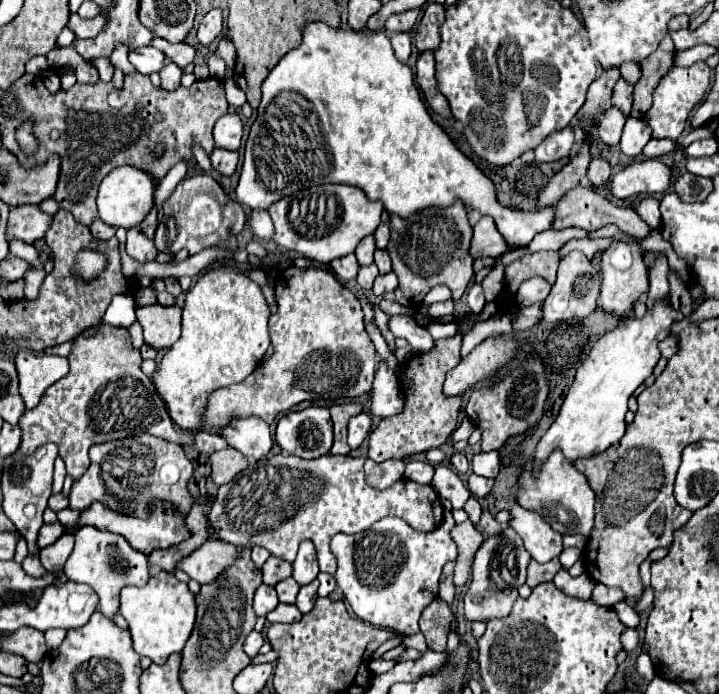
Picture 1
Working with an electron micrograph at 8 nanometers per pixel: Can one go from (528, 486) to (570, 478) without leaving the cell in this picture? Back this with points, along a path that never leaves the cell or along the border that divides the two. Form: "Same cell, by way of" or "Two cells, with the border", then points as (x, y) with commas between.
Same cell, by way of (547, 496)

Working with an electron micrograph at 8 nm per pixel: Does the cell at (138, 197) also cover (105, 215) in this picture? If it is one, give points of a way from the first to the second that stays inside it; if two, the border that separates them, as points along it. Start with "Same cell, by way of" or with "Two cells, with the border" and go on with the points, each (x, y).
Same cell, by way of (118, 200)

